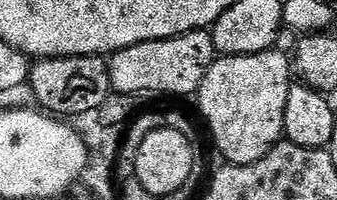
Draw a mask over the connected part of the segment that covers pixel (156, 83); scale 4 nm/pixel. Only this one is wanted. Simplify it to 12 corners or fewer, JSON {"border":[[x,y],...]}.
{"border":[[197,29],[109,58],[110,88],[197,94],[214,38]]}

